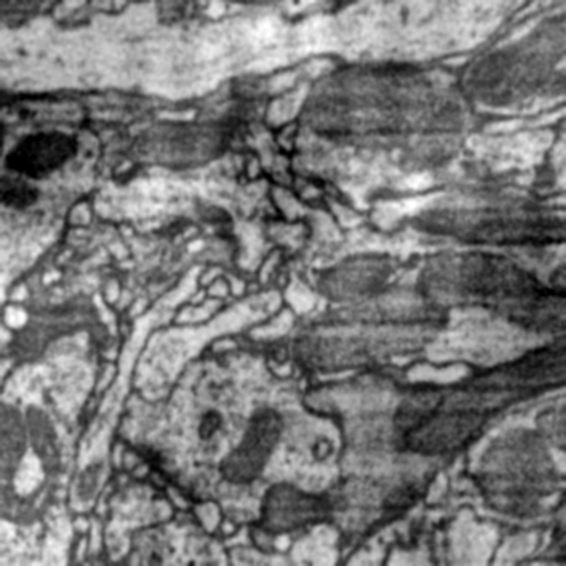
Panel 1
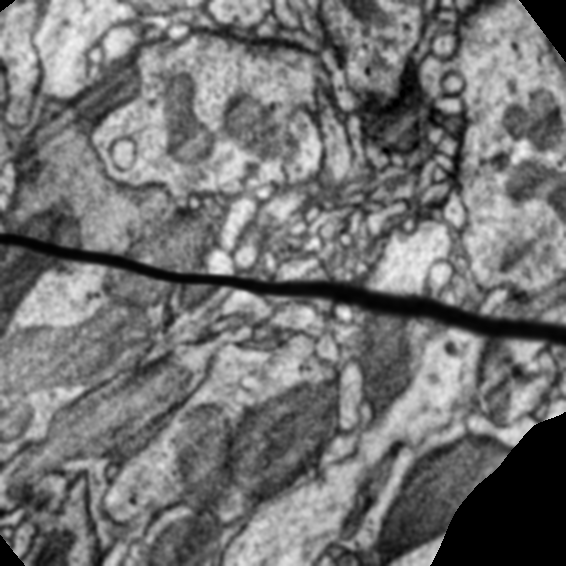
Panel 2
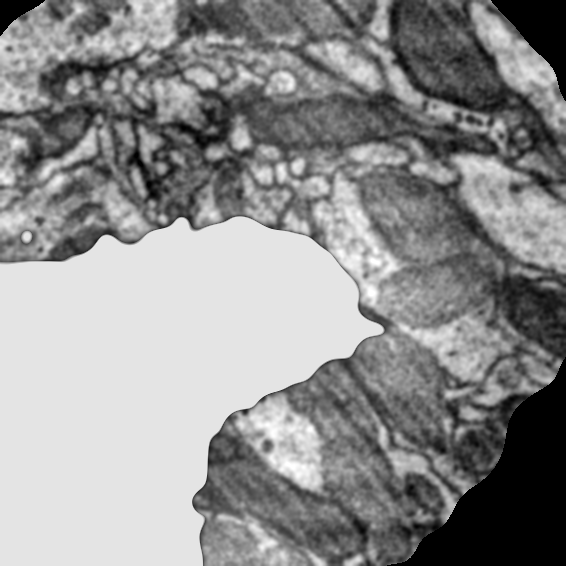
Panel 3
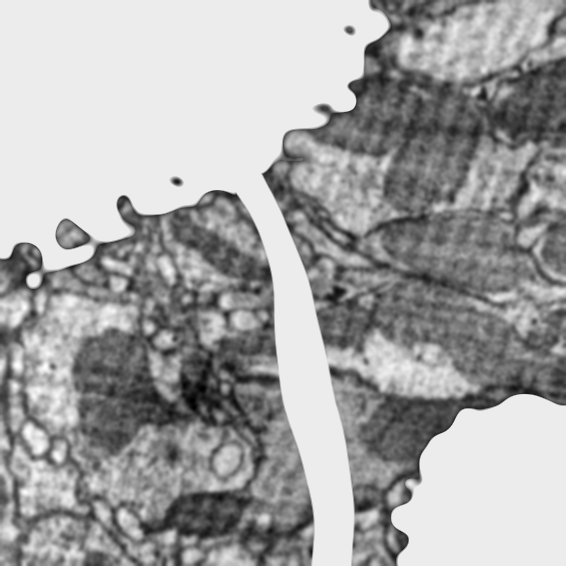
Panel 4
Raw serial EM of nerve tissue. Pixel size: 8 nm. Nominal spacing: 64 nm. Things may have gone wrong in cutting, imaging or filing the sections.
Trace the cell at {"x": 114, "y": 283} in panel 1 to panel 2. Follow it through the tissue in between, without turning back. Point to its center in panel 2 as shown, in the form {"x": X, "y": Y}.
{"x": 379, "y": 161}

